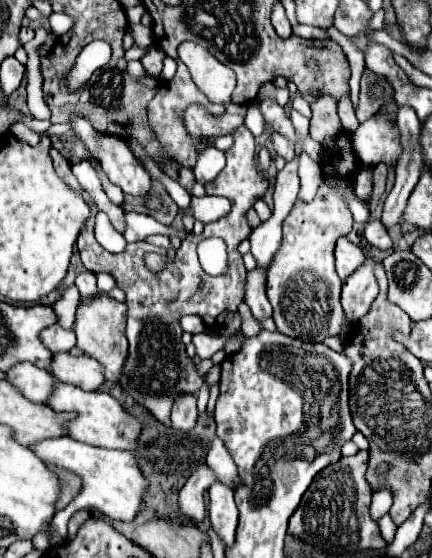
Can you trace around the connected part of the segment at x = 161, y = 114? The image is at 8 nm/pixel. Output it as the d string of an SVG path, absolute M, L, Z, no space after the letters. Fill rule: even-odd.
M177 69L173 81L169 81L169 83L165 85L165 89L159 89L157 95L153 97L153 101L149 103L149 121L151 121L151 125L153 125L153 129L155 129L155 133L157 133L157 137L161 139L163 147L165 147L171 155L175 155L175 159L177 159L183 167L195 167L197 153L199 153L201 149L205 149L205 147L211 145L211 139L205 139L205 137L201 137L201 139L191 139L191 137L185 133L185 127L183 127L183 123L181 123L181 115L183 115L183 111L187 109L187 105L191 105L191 103L201 103L201 105L205 105L207 111L213 113L213 115L221 115L221 113L225 111L225 105L215 105L215 103L211 103L211 101L207 99L207 95L203 95L203 93L195 87L195 83L191 81L191 75L189 75L187 69Z

